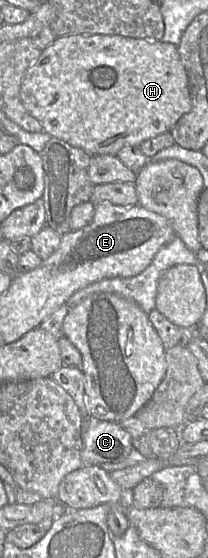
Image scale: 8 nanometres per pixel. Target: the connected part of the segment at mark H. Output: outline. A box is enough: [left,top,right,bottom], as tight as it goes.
[20,34,192,157]

